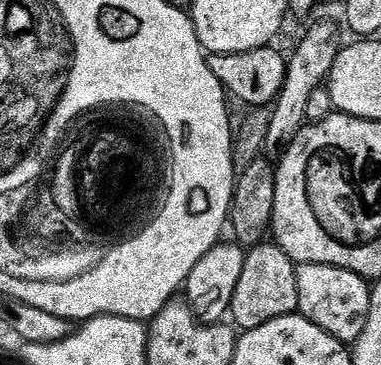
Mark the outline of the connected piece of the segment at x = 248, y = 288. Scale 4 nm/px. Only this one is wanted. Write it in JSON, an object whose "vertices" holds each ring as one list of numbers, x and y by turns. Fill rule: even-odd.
{"vertices":[[264,241,244,254,241,281,237,281,229,312,230,318,235,318,234,326,240,332,252,331,277,317,298,312,296,266,297,264,271,241]]}

